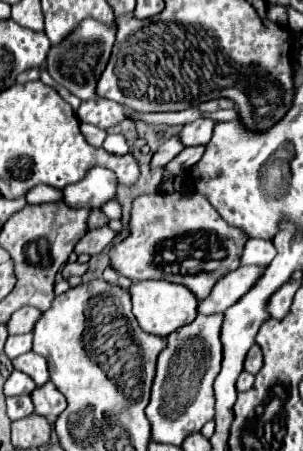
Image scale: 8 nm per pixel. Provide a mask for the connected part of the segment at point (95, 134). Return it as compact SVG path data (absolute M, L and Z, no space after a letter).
M80 124L80 130L82 130L82 134L84 134L84 138L90 142L90 145L94 147L101 147L106 136L107 132L102 130L92 124Z

